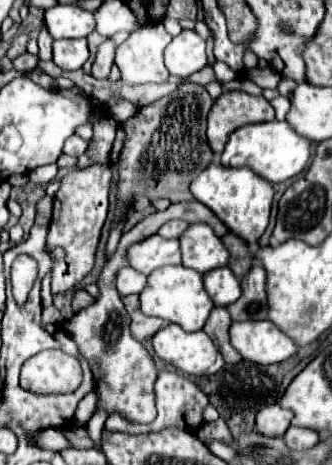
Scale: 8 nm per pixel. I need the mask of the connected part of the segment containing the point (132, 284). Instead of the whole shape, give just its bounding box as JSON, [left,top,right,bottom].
[115,267,147,295]

